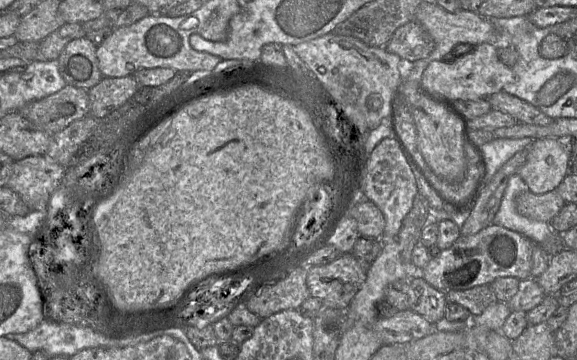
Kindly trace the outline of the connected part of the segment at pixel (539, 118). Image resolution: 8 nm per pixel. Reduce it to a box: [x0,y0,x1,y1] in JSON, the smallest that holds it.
[487,91,554,126]

